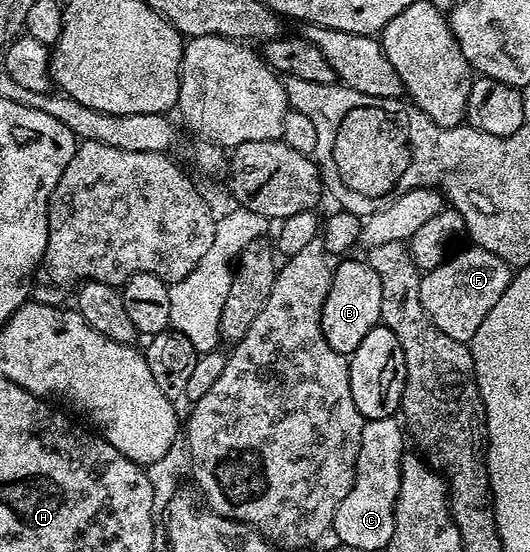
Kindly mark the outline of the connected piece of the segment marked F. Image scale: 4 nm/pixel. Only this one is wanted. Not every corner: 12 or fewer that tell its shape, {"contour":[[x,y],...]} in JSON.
{"contour":[[471,244],[421,277],[446,336],[471,343],[514,270]]}

